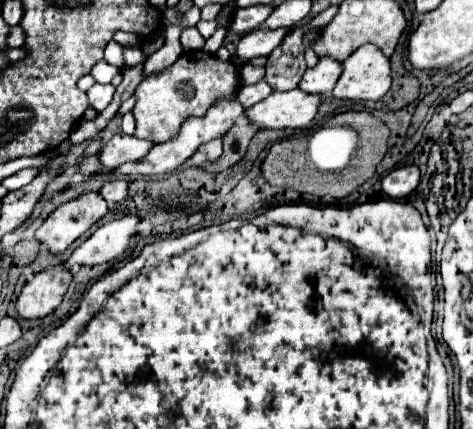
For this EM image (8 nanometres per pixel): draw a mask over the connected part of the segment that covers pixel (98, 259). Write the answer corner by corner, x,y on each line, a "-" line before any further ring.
122,215
114,221
98,227
66,263
78,265
102,265
120,257
132,243
136,235
136,225
140,223
138,215

